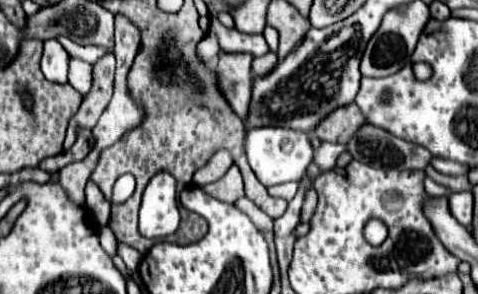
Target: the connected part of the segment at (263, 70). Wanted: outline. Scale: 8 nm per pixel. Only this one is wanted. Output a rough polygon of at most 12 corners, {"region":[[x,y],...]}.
{"region":[[274,52],[254,58],[252,72],[268,76],[274,70],[278,56]]}

